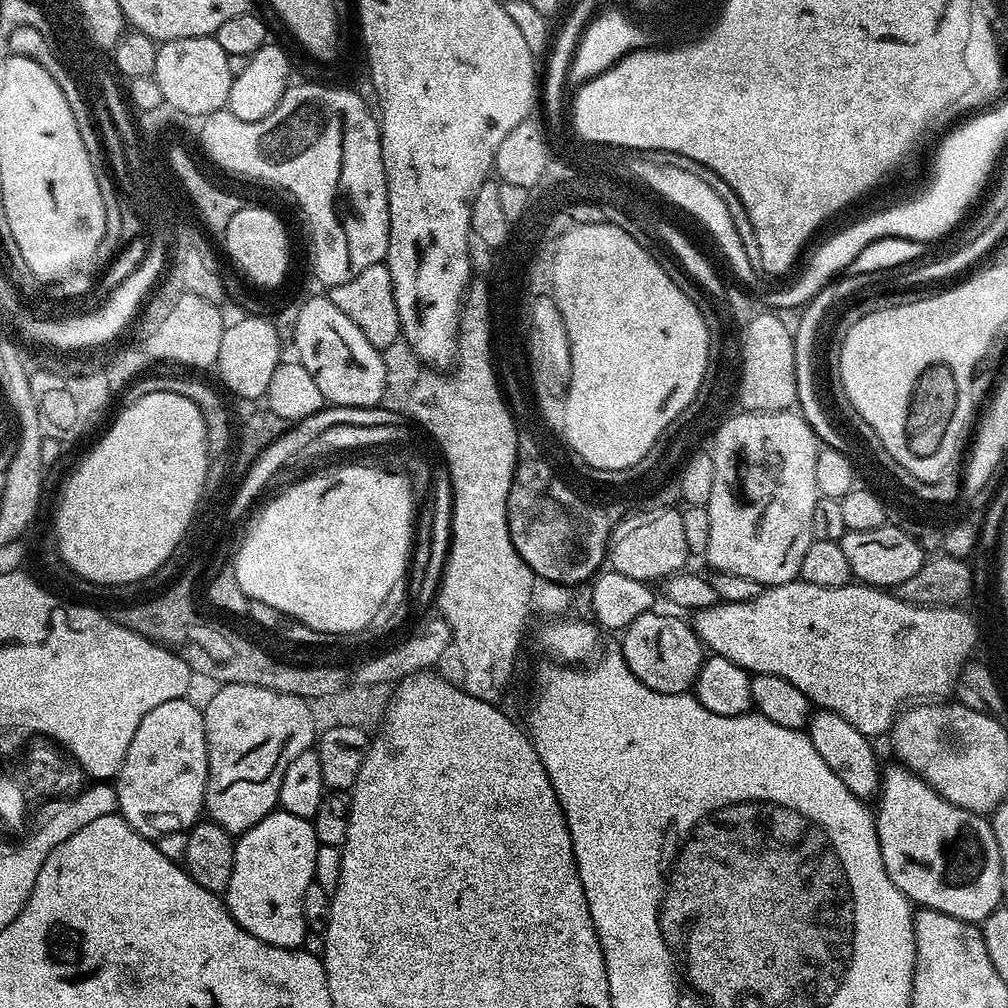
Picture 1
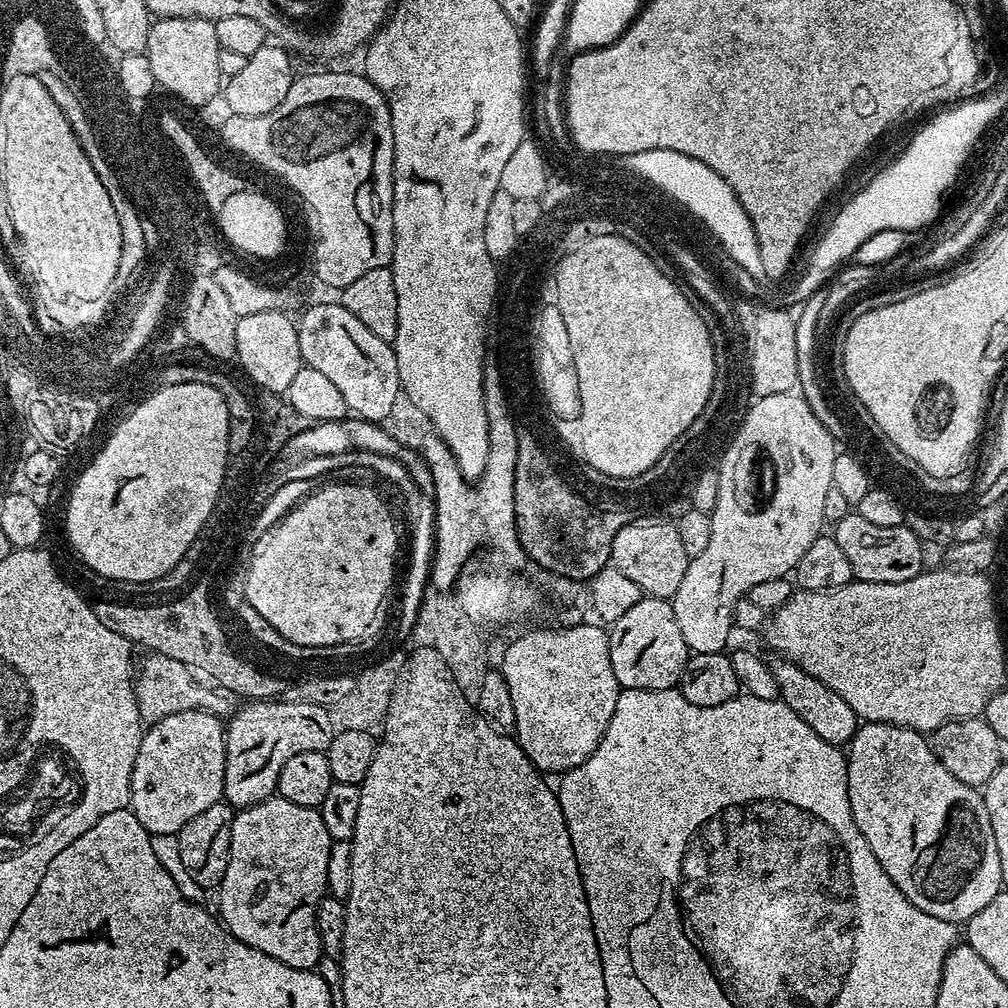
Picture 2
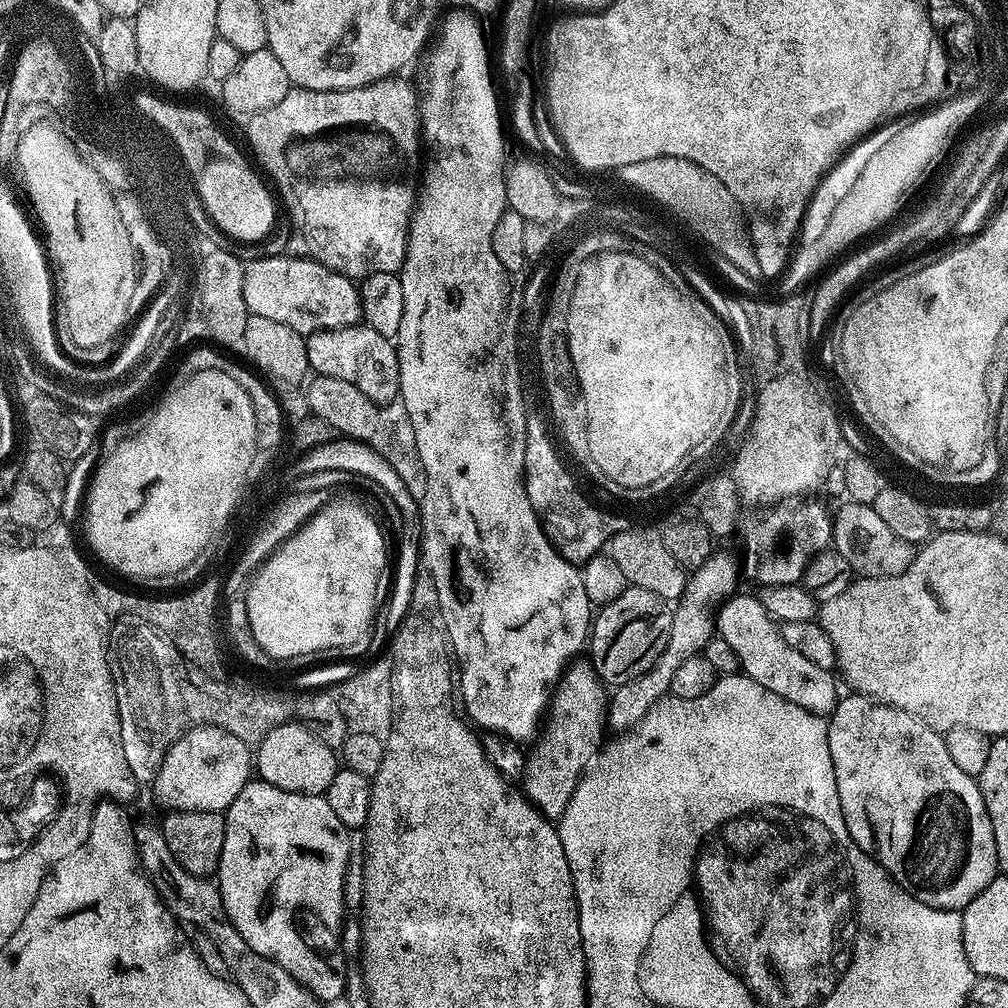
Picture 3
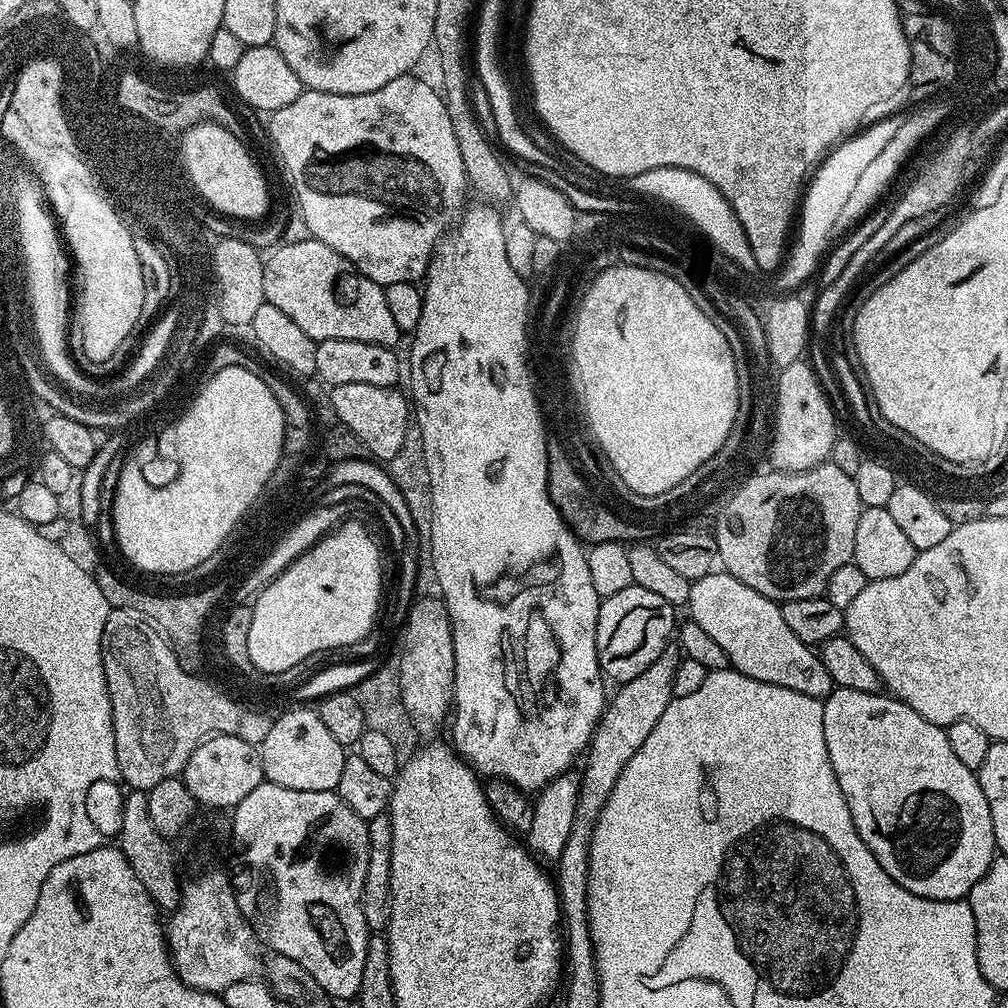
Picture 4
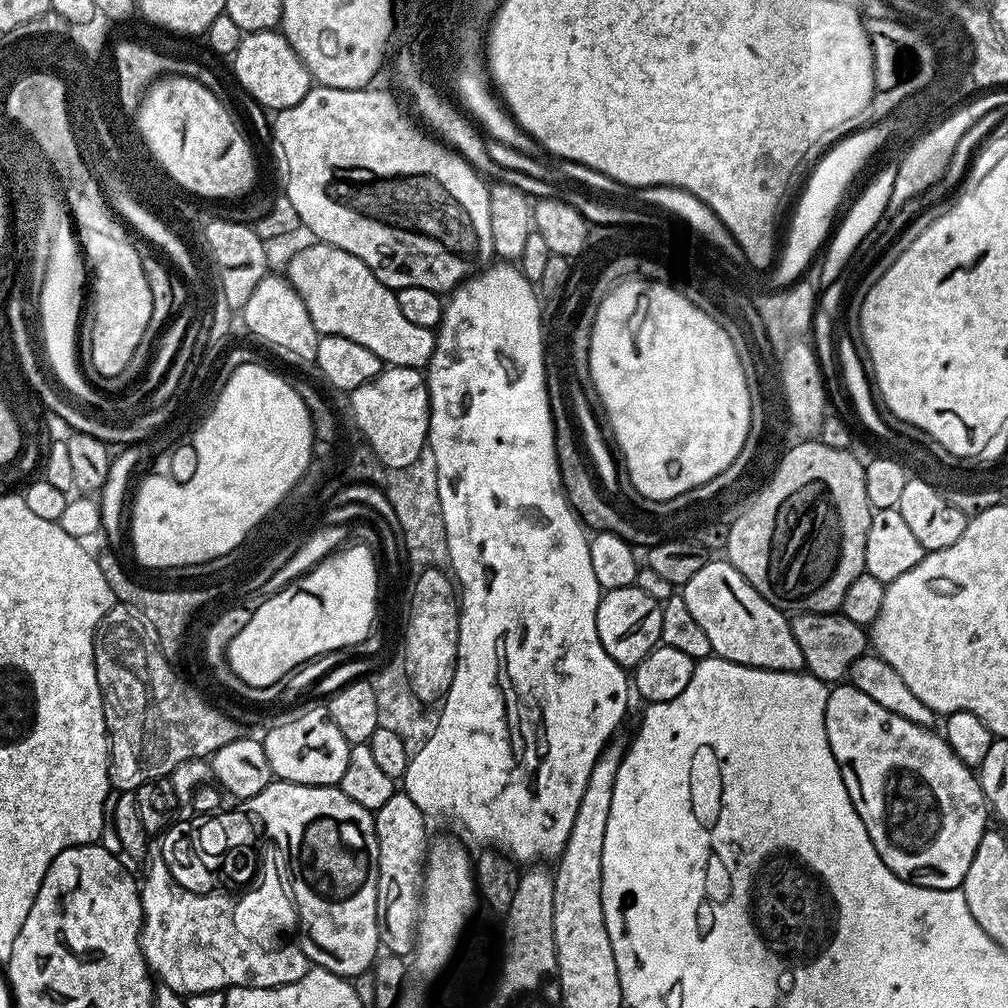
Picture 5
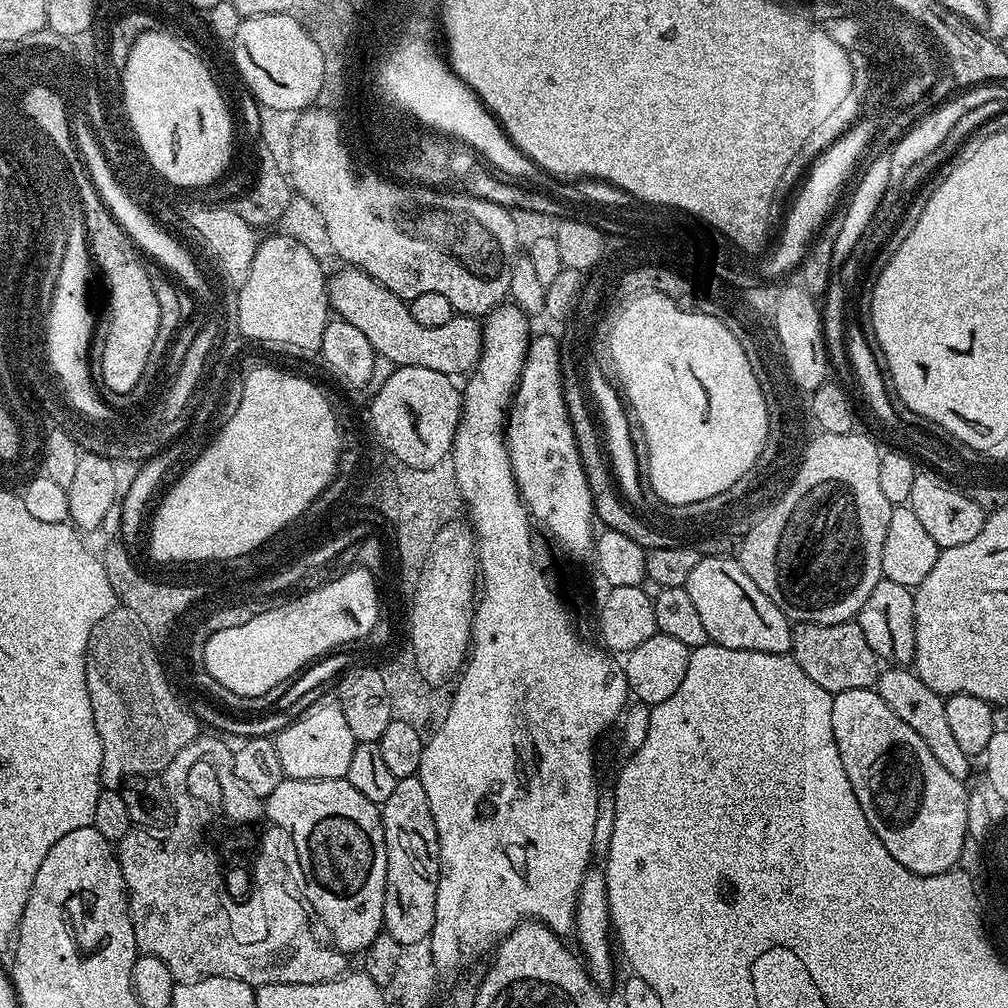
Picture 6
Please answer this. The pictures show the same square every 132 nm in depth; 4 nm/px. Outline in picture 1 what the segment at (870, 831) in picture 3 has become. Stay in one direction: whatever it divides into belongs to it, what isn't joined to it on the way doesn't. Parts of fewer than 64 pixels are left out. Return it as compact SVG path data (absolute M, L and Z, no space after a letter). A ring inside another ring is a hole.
M892 762L882 772L880 791L874 804L874 819L882 866L886 866L890 882L894 882L894 886L898 886L900 893L913 905L969 922L983 922L1001 907L1005 899L1002 894L1002 858L998 854L992 821L987 815L954 806L903 764Z

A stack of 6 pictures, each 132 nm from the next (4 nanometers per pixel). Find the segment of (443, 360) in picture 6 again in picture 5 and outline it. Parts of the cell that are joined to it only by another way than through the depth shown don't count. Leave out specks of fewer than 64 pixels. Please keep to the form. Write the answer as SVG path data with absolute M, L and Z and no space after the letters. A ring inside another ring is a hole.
M315 242L290 258L286 279L302 298L306 314L310 314L310 322L321 336L350 338L350 342L378 354L384 366L427 369L434 354L436 332L408 321L398 307L395 291L378 282L362 258L338 250L338 246Z

